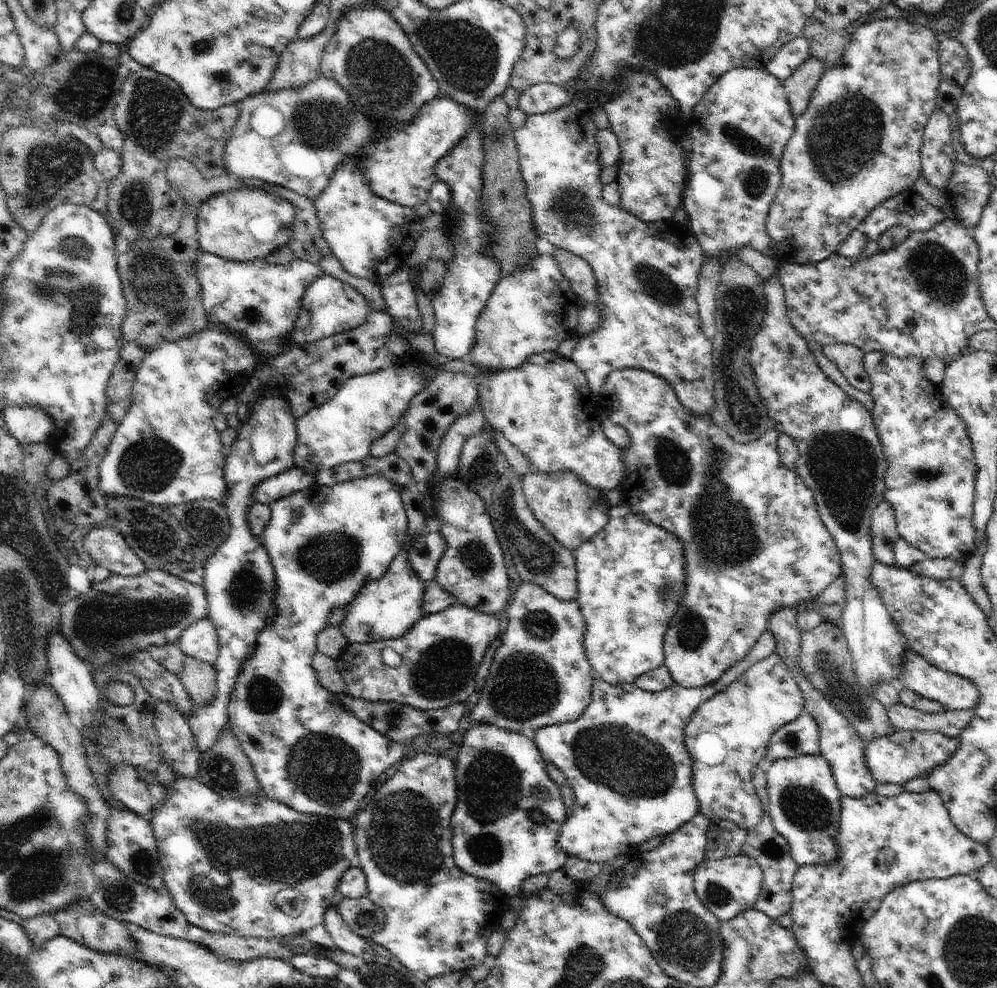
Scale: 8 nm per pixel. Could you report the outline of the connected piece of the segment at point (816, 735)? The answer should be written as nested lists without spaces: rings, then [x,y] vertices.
[[[802,713],[793,722],[782,726],[777,733],[775,733],[769,741],[768,758],[776,759],[790,759],[801,755],[816,755],[820,753],[820,728],[816,720],[810,714]]]

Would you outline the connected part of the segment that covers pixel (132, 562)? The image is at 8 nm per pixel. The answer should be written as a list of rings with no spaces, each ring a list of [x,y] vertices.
[[[110,524],[94,527],[85,538],[84,549],[96,566],[102,565],[110,573],[134,577],[147,571],[123,535]]]

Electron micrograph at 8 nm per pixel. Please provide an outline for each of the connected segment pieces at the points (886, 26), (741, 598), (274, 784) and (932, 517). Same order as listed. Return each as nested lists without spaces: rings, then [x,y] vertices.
[[[912,18],[895,20],[884,19],[874,20],[858,28],[852,35],[851,42],[845,47],[843,58],[836,67],[829,69],[818,82],[817,88],[813,91],[808,109],[795,120],[794,135],[790,138],[784,148],[780,173],[782,174],[781,188],[770,208],[766,227],[768,235],[775,244],[776,258],[779,264],[801,263],[814,265],[829,258],[838,249],[838,246],[857,229],[862,222],[872,213],[872,210],[882,202],[896,197],[896,194],[910,191],[921,176],[921,147],[924,143],[923,137],[926,124],[930,116],[938,109],[936,105],[937,89],[940,85],[939,70],[939,41],[936,33],[930,28],[917,24]]]
[[[631,367],[614,370],[608,374],[599,395],[604,400],[604,406],[608,406],[608,410],[610,410],[609,420],[623,427],[629,437],[629,447],[622,449],[625,478],[620,486],[622,489],[621,501],[627,503],[631,512],[641,517],[645,522],[660,526],[660,529],[674,534],[684,546],[685,594],[678,606],[677,614],[674,614],[669,622],[668,631],[664,638],[663,654],[665,660],[663,665],[670,670],[673,681],[685,688],[709,686],[748,655],[760,636],[768,630],[770,618],[776,612],[784,608],[795,609],[800,602],[804,603],[806,600],[814,599],[843,574],[841,571],[841,553],[820,519],[812,490],[808,489],[808,486],[804,484],[803,479],[794,469],[787,468],[781,461],[777,448],[780,434],[778,430],[770,429],[756,441],[738,443],[728,435],[721,421],[716,420],[714,416],[699,415],[685,408],[677,398],[672,386],[669,386],[664,378],[645,369]]]
[[[379,475],[361,477],[344,483],[337,483],[330,487],[322,487],[315,483],[308,489],[296,492],[273,503],[271,505],[270,523],[266,526],[262,537],[258,537],[259,542],[269,553],[269,558],[275,572],[275,582],[277,584],[275,606],[277,616],[272,619],[271,626],[267,623],[267,626],[259,633],[256,651],[253,652],[253,656],[242,663],[243,666],[241,667],[240,675],[237,677],[236,685],[233,687],[230,703],[228,704],[228,728],[236,736],[243,752],[252,764],[264,798],[283,803],[285,806],[291,807],[300,813],[353,821],[355,818],[354,814],[359,811],[360,802],[370,791],[372,782],[384,773],[385,770],[396,764],[398,760],[402,760],[402,756],[406,756],[406,748],[385,738],[382,734],[374,730],[374,728],[367,726],[364,722],[356,718],[356,716],[343,710],[341,703],[335,696],[321,686],[316,672],[312,667],[313,657],[317,654],[317,635],[329,625],[329,615],[335,609],[348,607],[356,597],[356,594],[359,594],[360,590],[363,590],[366,584],[383,578],[396,554],[399,554],[400,550],[410,542],[409,535],[407,534],[408,520],[403,501],[401,500],[401,494],[402,492],[400,492],[398,486],[392,484],[392,481],[387,477],[380,477]]]
[[[871,351],[865,354],[863,364],[872,384],[869,394],[873,399],[873,408],[869,414],[887,463],[883,499],[894,510],[899,536],[929,558],[966,562],[976,546],[973,524],[976,462],[964,420],[941,394],[942,384],[936,385],[926,377],[925,360],[921,357],[899,358],[889,353]]]

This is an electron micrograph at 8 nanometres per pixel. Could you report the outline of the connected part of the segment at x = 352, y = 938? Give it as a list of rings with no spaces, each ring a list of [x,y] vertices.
[[[332,904],[331,908],[325,913],[323,924],[337,948],[363,958],[367,964],[373,964],[375,952],[366,939],[362,939],[352,930],[349,930],[346,922],[341,918],[336,904]]]

